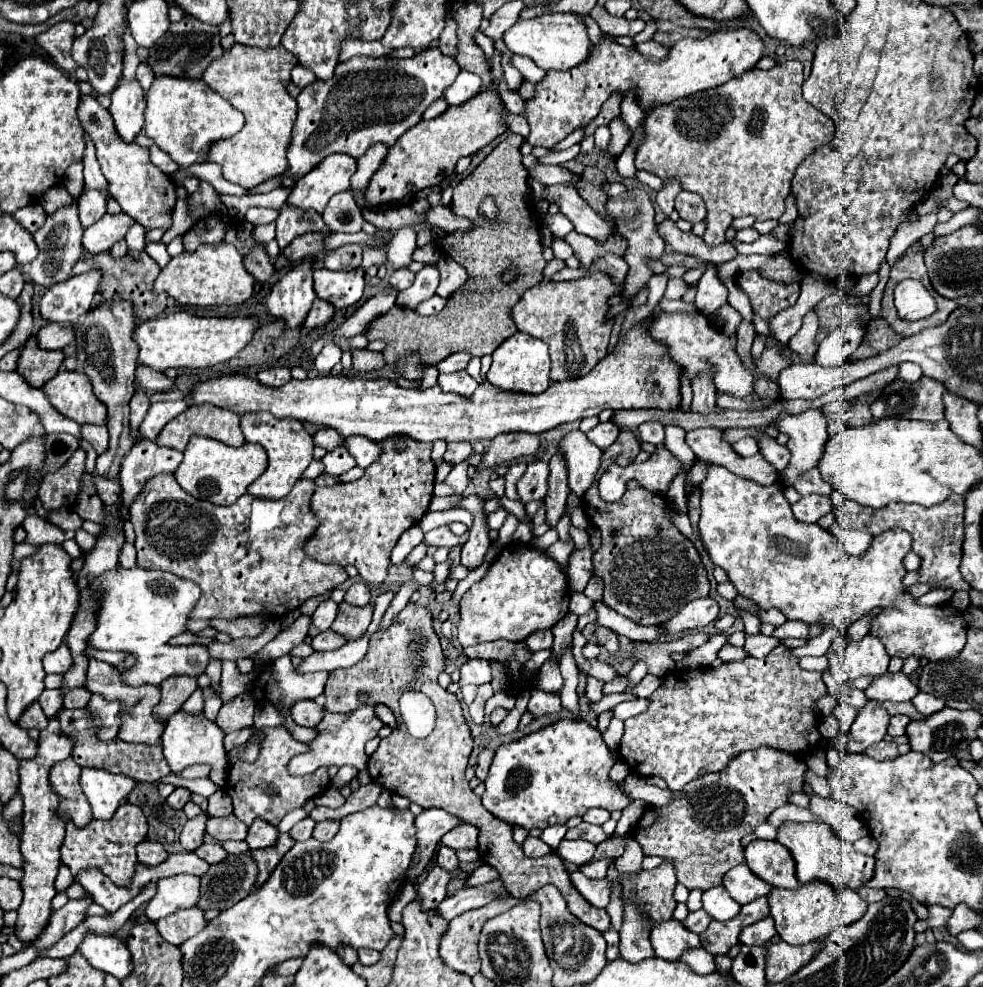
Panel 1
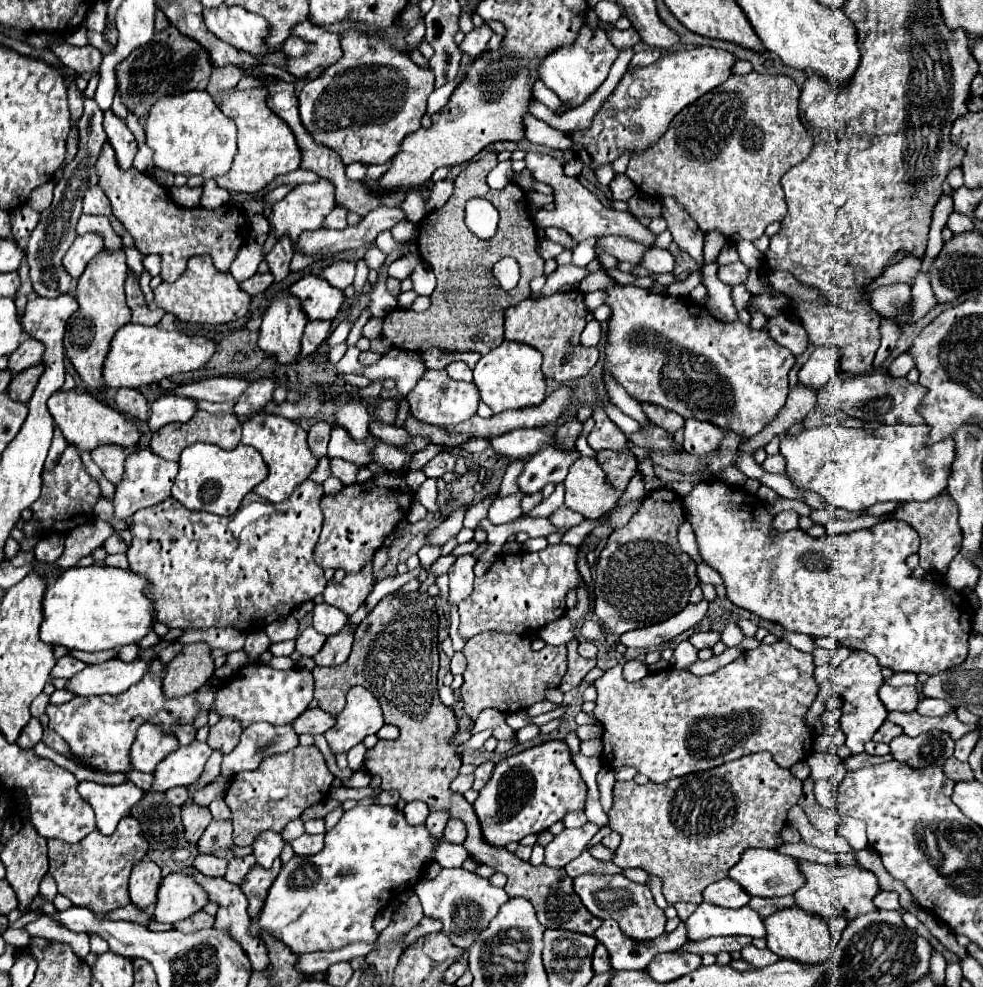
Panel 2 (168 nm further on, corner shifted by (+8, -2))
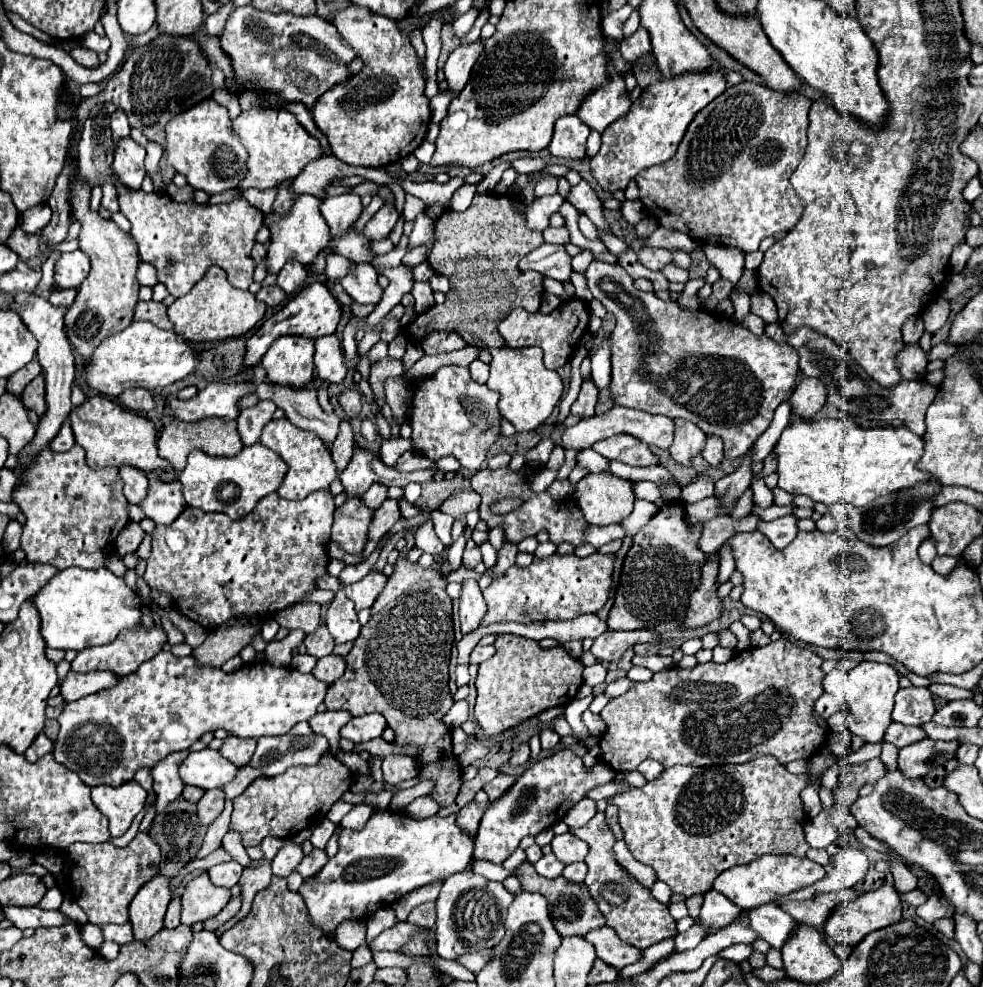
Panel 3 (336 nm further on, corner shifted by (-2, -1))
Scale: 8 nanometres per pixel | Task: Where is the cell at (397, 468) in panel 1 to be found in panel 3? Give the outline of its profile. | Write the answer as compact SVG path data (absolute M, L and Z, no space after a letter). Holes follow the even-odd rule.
M347 498L343 506L335 510L335 524L331 540L347 554L361 556L369 542L369 524L375 510L367 508L361 498Z

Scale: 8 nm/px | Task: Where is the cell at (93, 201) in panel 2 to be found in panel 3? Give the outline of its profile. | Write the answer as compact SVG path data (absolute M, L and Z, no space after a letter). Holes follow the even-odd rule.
M105 182L105 184L103 184L103 200L101 200L101 206L107 208L109 212L119 212L117 190L115 190L113 182Z

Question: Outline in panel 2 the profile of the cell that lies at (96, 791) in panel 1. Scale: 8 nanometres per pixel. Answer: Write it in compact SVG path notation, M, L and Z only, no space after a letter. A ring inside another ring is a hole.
M81 781L77 789L79 795L93 807L97 829L103 835L111 835L117 829L117 823L129 815L131 807L143 795L143 791L131 781L123 785L99 785L93 781Z

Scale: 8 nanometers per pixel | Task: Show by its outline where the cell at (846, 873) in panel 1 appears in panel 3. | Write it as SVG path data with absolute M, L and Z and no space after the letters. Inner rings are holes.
M883 884L883 886L879 886L877 890L869 890L869 892L861 894L861 896L857 896L853 902L847 902L847 904L837 906L837 908L829 914L823 930L825 930L825 934L827 934L833 942L839 942L839 944L843 944L843 946L847 946L847 948L853 948L853 946L859 944L859 940L863 940L863 936L867 936L871 930L879 930L879 928L883 928L883 926L891 926L891 922L897 922L897 920L901 920L899 894L897 894L897 890L895 890L893 884Z

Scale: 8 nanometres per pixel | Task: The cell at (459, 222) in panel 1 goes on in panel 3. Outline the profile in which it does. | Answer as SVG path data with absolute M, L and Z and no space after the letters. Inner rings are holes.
M389 202L383 204L381 210L379 210L377 214L373 214L373 218L365 224L363 236L365 236L367 240L371 240L371 242L373 242L373 240L383 240L383 238L387 238L389 232L393 230L397 218L399 218L399 214L397 214L395 206L389 204Z

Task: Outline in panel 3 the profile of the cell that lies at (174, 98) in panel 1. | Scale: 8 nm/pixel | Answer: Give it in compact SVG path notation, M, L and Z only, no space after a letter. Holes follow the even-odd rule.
M205 98L203 102L197 102L189 110L171 118L171 122L167 122L165 126L165 140L167 164L171 164L179 174L183 174L195 190L217 194L229 188L237 188L239 180L243 180L247 174L247 150L231 128L227 108L217 104L213 98Z

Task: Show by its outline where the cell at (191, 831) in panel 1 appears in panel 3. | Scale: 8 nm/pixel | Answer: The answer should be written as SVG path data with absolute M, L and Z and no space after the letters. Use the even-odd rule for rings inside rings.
M207 790L203 798L197 802L197 818L203 826L211 826L223 812L223 792Z

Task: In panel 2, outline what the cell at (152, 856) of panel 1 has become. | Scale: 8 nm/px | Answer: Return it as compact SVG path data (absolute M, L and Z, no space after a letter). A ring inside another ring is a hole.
M141 861L133 867L129 879L129 899L141 911L157 901L157 887L161 885L161 867L153 861Z

